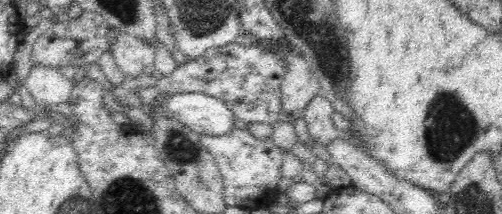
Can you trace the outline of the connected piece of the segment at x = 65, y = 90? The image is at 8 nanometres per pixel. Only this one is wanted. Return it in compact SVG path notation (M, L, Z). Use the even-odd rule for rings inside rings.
M34 65L24 86L36 102L55 106L69 102L74 84L63 76L60 68Z

